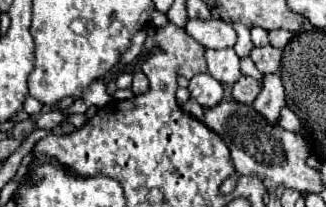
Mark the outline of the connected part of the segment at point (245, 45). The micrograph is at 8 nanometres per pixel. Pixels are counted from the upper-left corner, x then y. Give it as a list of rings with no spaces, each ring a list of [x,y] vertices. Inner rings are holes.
[[[231,23],[233,25],[233,29],[237,31],[237,35],[239,35],[239,41],[237,41],[237,45],[235,45],[235,53],[243,59],[243,57],[247,57],[249,55],[249,51],[251,51],[251,47],[253,47],[253,43],[251,43],[251,35],[249,35],[249,27],[245,27],[243,23]]]

